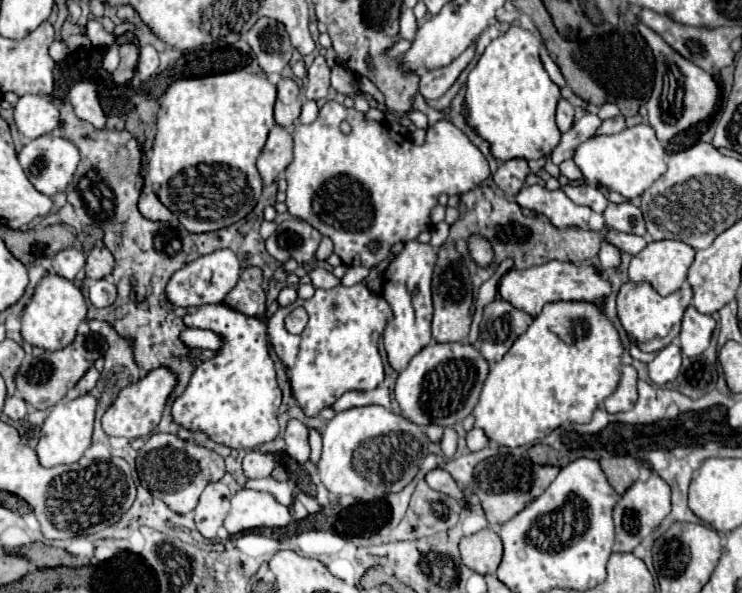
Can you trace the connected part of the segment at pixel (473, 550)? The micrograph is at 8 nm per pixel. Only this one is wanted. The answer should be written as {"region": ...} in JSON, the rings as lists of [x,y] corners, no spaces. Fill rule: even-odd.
{"region":[[[482,529],[474,535],[462,537],[460,555],[464,565],[482,575],[496,573],[502,559],[502,541],[496,531]]]}

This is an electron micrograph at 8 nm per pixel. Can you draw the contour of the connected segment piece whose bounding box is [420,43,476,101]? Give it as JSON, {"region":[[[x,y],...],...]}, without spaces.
{"region":[[[472,43],[460,57],[456,57],[450,65],[442,67],[442,69],[434,69],[434,71],[426,71],[420,75],[420,93],[424,95],[426,101],[438,99],[442,97],[452,83],[458,79],[458,75],[464,71],[464,67],[472,61],[476,51],[476,45]]]}

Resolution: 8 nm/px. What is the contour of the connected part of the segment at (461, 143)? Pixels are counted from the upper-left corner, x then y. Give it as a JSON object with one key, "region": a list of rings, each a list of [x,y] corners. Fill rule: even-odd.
{"region":[[[328,101],[314,123],[294,127],[294,159],[286,167],[288,181],[288,211],[318,229],[322,235],[334,241],[334,253],[346,265],[374,267],[390,255],[392,245],[416,239],[422,231],[431,230],[430,214],[438,203],[438,195],[450,191],[450,195],[461,195],[480,185],[488,175],[488,163],[480,149],[470,143],[470,139],[454,127],[450,121],[442,119],[430,125],[426,131],[424,145],[414,145],[410,139],[388,129],[376,121],[364,121],[364,115],[356,109],[346,109],[342,103]],[[340,123],[350,123],[350,133],[340,131]],[[378,245],[376,251],[370,247]]]}

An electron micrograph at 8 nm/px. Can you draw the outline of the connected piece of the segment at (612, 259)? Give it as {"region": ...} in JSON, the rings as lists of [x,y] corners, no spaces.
{"region":[[[606,239],[602,241],[602,249],[600,249],[600,263],[602,263],[602,269],[608,269],[608,267],[616,267],[620,263],[620,251],[618,247],[614,247],[612,243],[608,243]]]}

